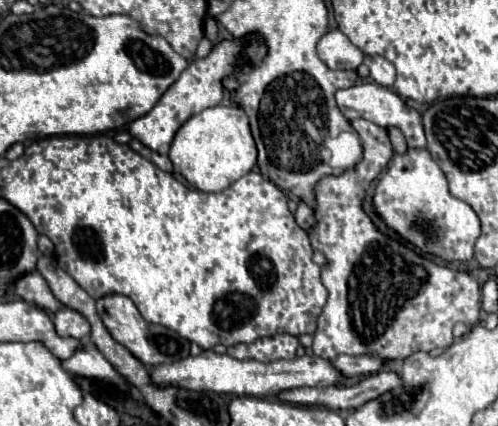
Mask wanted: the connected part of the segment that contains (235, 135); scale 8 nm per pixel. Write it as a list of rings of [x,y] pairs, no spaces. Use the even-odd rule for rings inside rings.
[[[229,103],[218,104],[194,114],[176,132],[168,156],[174,172],[196,190],[206,194],[226,190],[256,166],[256,146],[250,134],[246,112],[238,108],[237,104]]]

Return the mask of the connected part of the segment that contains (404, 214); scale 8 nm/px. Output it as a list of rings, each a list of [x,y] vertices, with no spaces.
[[[428,150],[394,154],[388,170],[376,186],[374,206],[392,230],[418,246],[422,252],[436,254],[448,262],[474,258],[474,244],[480,236],[480,220],[466,202],[448,192],[448,180]]]

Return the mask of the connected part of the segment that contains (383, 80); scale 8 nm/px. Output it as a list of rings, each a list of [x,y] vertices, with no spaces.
[[[364,56],[364,64],[370,68],[370,78],[380,86],[392,86],[396,78],[394,66],[382,56]]]

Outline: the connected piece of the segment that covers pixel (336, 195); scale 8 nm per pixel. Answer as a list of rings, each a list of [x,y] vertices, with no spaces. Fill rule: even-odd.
[[[364,118],[352,120],[352,128],[362,140],[362,160],[338,176],[324,176],[314,186],[314,226],[308,230],[312,248],[326,256],[326,266],[322,268],[322,284],[328,288],[328,304],[318,318],[318,330],[314,334],[312,350],[316,356],[334,360],[340,354],[360,356],[376,354],[382,360],[404,360],[414,352],[430,352],[434,348],[446,348],[454,342],[452,328],[456,322],[474,326],[480,314],[480,286],[468,274],[452,270],[448,266],[438,266],[432,260],[416,254],[412,248],[400,244],[398,240],[382,234],[370,216],[364,212],[362,204],[366,200],[366,190],[370,182],[388,166],[394,150],[386,128],[366,122]]]

